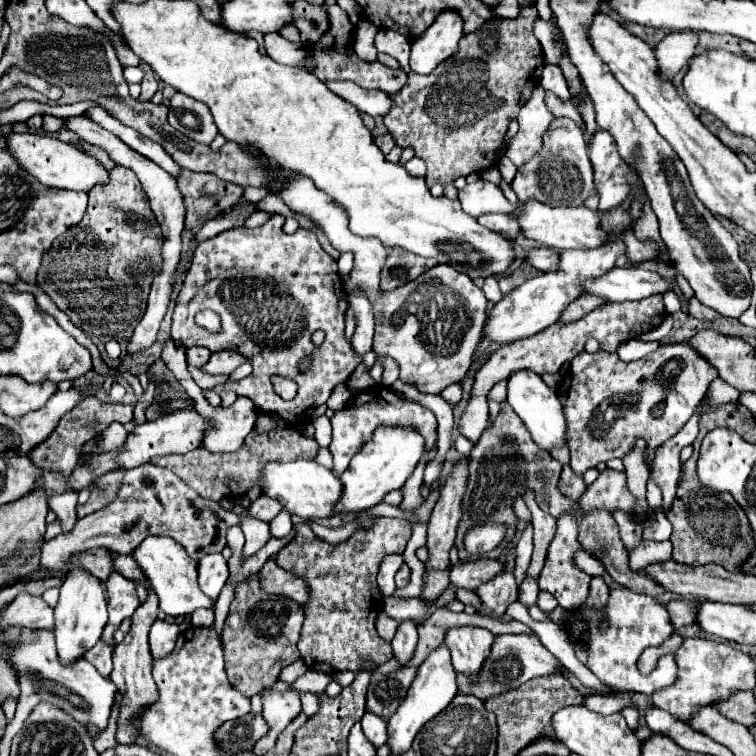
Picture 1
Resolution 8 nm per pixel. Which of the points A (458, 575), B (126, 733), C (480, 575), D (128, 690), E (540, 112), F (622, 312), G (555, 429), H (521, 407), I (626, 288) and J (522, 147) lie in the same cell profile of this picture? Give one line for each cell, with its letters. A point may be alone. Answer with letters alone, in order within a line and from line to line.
A C
B D
E J
F
G H
I

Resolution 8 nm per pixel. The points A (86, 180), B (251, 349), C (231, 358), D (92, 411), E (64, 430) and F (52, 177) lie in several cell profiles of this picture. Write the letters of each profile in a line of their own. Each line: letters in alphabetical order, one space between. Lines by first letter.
A F
B
C
D E

